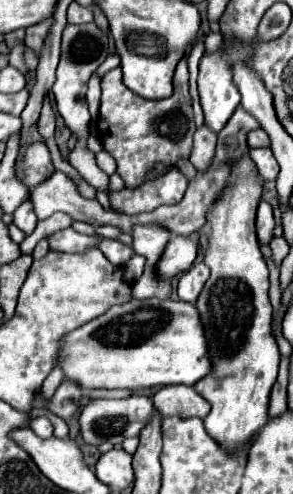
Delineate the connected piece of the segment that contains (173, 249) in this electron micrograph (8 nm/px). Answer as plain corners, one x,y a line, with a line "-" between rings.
174,235
168,241
166,251
158,263
158,273
166,279
172,279
174,275
184,273
194,263
196,253
198,253
198,243
192,237

